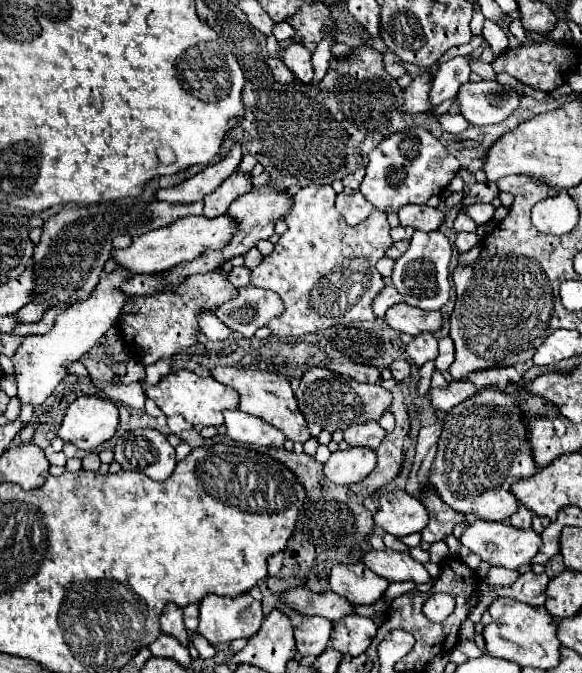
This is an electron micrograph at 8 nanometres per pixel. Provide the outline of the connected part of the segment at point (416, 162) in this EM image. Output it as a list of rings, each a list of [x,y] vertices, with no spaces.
[[[410,126],[406,130],[390,134],[388,138],[384,138],[374,148],[374,152],[370,152],[368,166],[366,166],[366,176],[360,184],[360,192],[364,194],[364,198],[368,202],[374,202],[374,206],[378,210],[382,210],[382,212],[394,210],[396,212],[406,204],[426,204],[432,196],[442,194],[444,192],[442,188],[446,188],[450,184],[450,180],[458,174],[458,170],[460,170],[460,162],[448,154],[448,150],[442,146],[442,142],[436,136],[432,136],[426,128]]]

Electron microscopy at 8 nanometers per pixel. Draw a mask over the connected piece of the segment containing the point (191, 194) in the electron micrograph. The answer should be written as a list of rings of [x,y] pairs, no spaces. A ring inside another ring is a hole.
[[[234,142],[230,152],[220,160],[210,164],[206,170],[198,172],[196,176],[184,180],[182,184],[174,186],[172,190],[158,190],[156,198],[172,204],[192,204],[202,200],[206,194],[214,192],[218,184],[222,184],[224,178],[228,178],[240,164],[242,160],[242,148],[240,142]]]

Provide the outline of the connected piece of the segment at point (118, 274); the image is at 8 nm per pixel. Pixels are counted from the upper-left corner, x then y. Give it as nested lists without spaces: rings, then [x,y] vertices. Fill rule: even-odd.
[[[118,266],[110,274],[102,274],[98,286],[94,288],[88,300],[78,302],[72,308],[58,314],[54,326],[46,334],[28,334],[24,338],[24,342],[12,356],[16,368],[14,376],[18,382],[18,396],[24,404],[40,406],[54,392],[54,388],[68,376],[68,366],[78,362],[96,344],[100,344],[102,336],[120,318],[120,310],[126,304],[126,294],[122,294],[122,286],[132,276],[134,274],[130,274],[130,270],[122,270],[122,266]]]

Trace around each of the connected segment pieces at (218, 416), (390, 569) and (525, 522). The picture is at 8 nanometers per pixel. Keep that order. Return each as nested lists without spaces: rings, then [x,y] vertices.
[[[178,370],[168,374],[160,384],[150,386],[144,390],[148,398],[152,398],[156,402],[156,406],[166,414],[166,416],[174,416],[180,414],[184,416],[186,422],[190,422],[194,428],[202,428],[202,426],[222,426],[224,424],[224,410],[236,410],[238,408],[238,394],[224,386],[218,384],[212,376],[202,378],[194,372],[188,370]]]
[[[390,548],[368,550],[366,554],[362,554],[360,562],[368,566],[372,572],[376,572],[378,576],[386,578],[388,582],[410,580],[422,584],[430,580],[426,568],[420,562],[416,562],[408,552],[398,552]]]
[[[520,506],[510,516],[510,526],[514,526],[514,528],[530,528],[530,524],[532,524],[532,512],[526,506]]]

